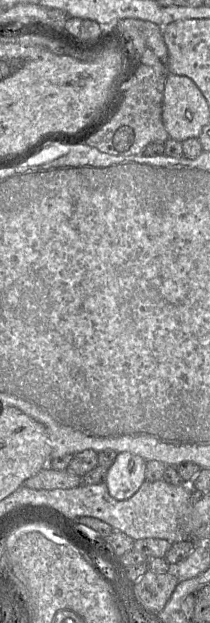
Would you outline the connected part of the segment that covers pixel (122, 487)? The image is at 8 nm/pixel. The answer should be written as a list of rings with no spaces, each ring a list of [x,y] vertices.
[[[129,452],[117,453],[116,459],[107,470],[106,485],[109,494],[116,500],[126,500],[132,497],[146,480],[146,461]]]

